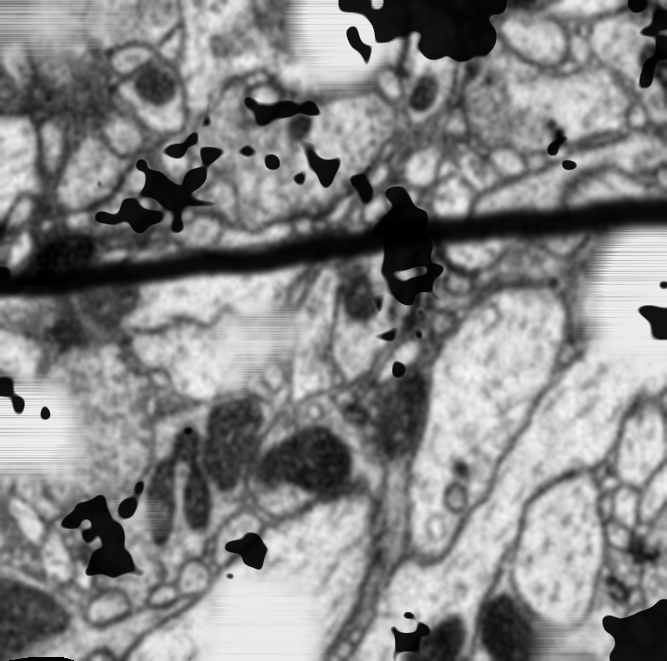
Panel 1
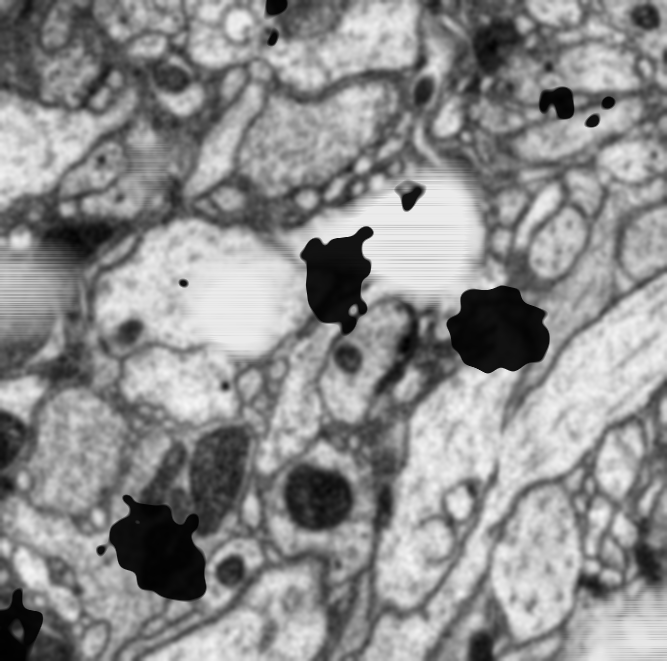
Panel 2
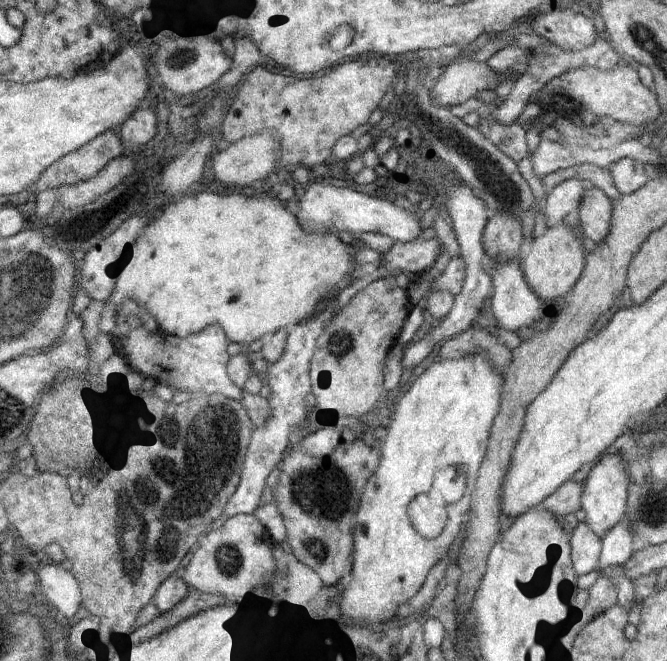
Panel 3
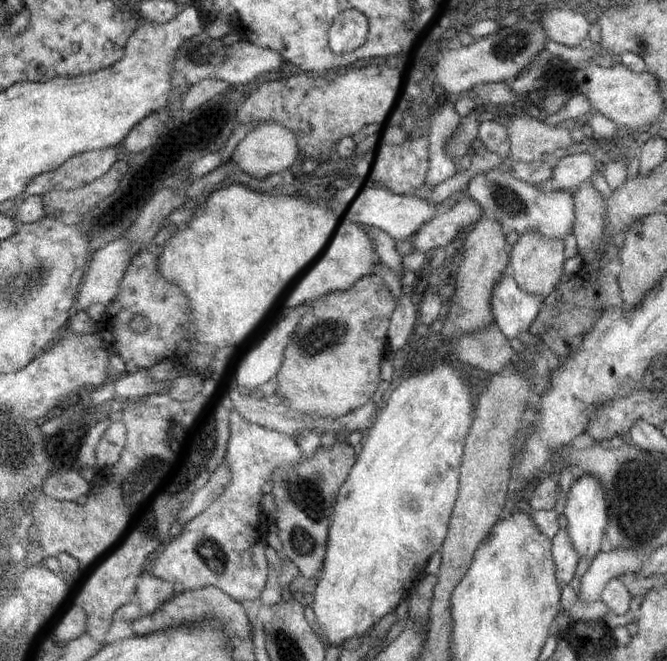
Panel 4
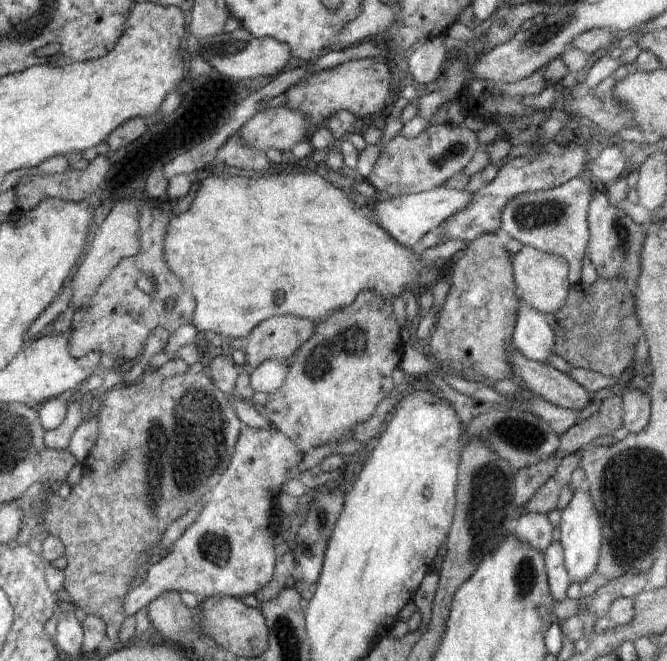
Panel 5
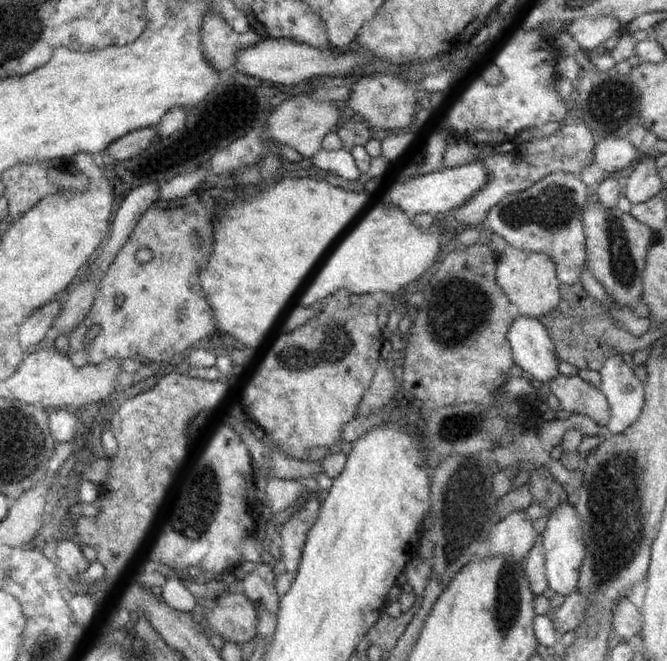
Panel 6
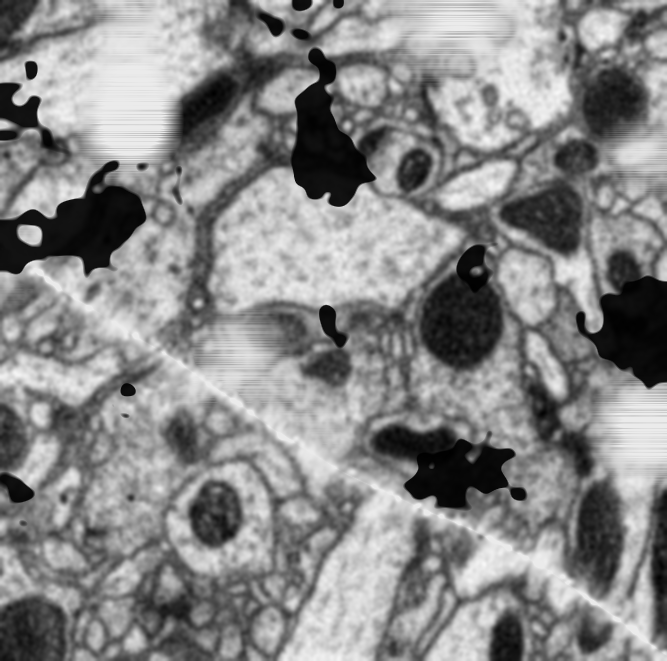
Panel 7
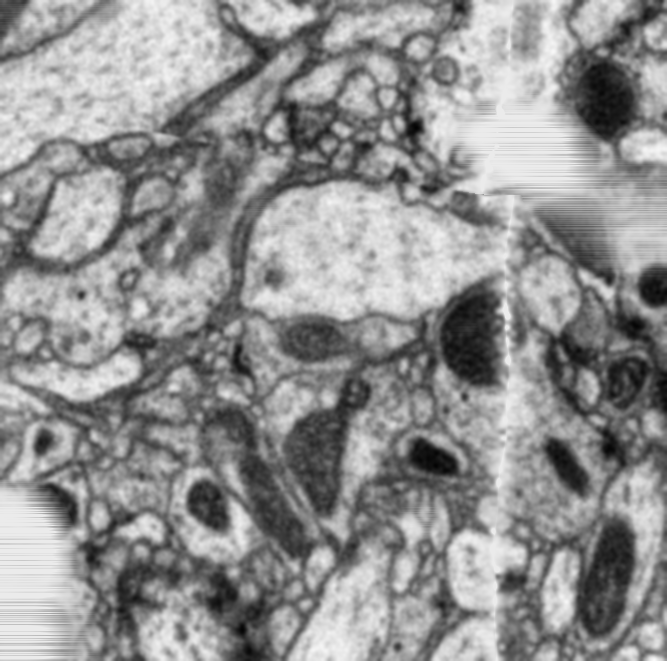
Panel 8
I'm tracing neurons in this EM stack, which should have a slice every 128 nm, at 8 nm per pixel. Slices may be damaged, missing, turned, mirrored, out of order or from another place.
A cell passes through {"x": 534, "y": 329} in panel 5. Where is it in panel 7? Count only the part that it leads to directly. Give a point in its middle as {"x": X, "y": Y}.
{"x": 554, "y": 377}

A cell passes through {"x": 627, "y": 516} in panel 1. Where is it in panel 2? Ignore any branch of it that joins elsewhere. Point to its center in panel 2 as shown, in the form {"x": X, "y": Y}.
{"x": 602, "y": 511}

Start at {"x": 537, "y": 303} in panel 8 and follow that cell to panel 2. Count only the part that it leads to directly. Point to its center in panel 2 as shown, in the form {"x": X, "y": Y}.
{"x": 556, "y": 247}

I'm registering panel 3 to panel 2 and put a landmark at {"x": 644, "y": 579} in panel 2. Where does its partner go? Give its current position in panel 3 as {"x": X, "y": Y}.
{"x": 645, "y": 596}

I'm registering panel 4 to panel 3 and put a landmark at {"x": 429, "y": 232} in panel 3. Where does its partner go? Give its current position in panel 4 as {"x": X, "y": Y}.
{"x": 424, "y": 229}

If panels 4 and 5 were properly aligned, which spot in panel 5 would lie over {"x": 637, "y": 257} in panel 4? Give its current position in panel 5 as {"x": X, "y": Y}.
{"x": 648, "y": 264}

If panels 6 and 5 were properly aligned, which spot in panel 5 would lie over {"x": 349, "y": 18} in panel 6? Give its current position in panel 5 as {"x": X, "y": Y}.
{"x": 333, "y": 7}

